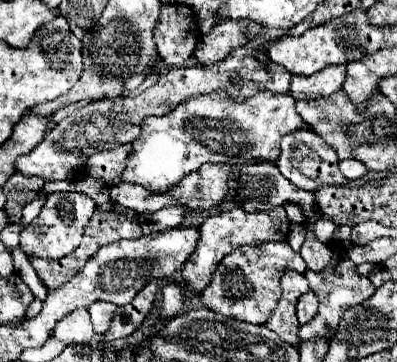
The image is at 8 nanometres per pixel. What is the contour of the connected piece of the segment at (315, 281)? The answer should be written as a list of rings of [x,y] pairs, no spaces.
[[[332,246],[332,260],[330,266],[326,266],[326,270],[314,274],[312,270],[306,270],[306,280],[310,282],[310,290],[318,296],[318,314],[304,326],[300,326],[298,332],[298,342],[308,342],[308,340],[316,340],[316,338],[324,338],[324,340],[332,340],[336,330],[338,330],[338,322],[342,318],[342,314],[350,308],[356,306],[360,302],[364,302],[366,298],[370,298],[374,294],[374,286],[366,276],[358,276],[354,272],[354,264],[350,262],[350,258],[346,258],[346,250],[342,246]]]

